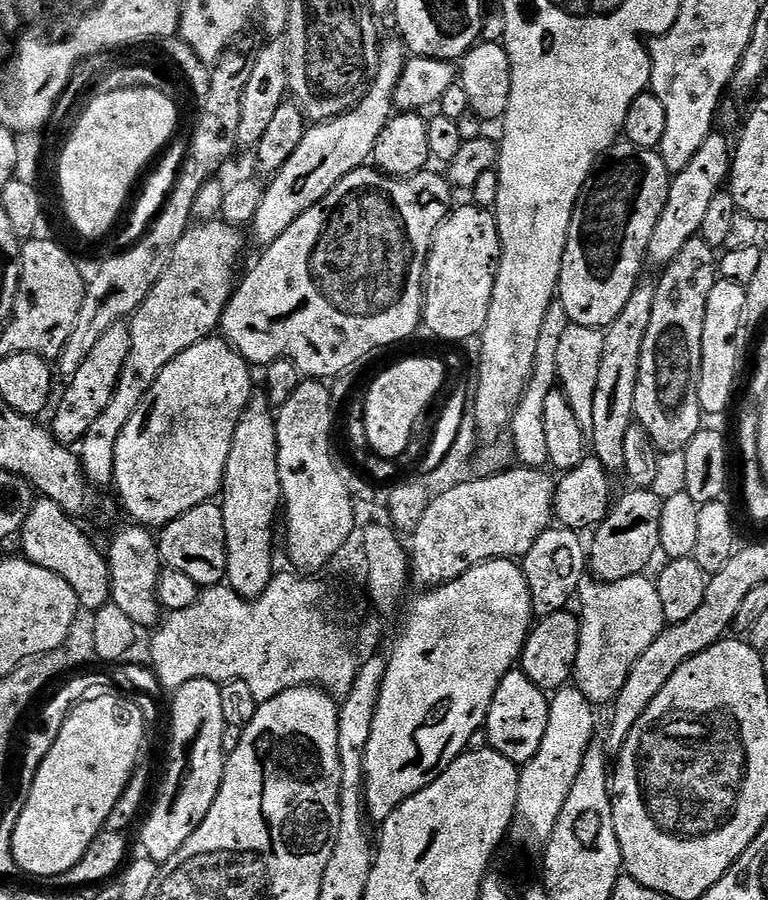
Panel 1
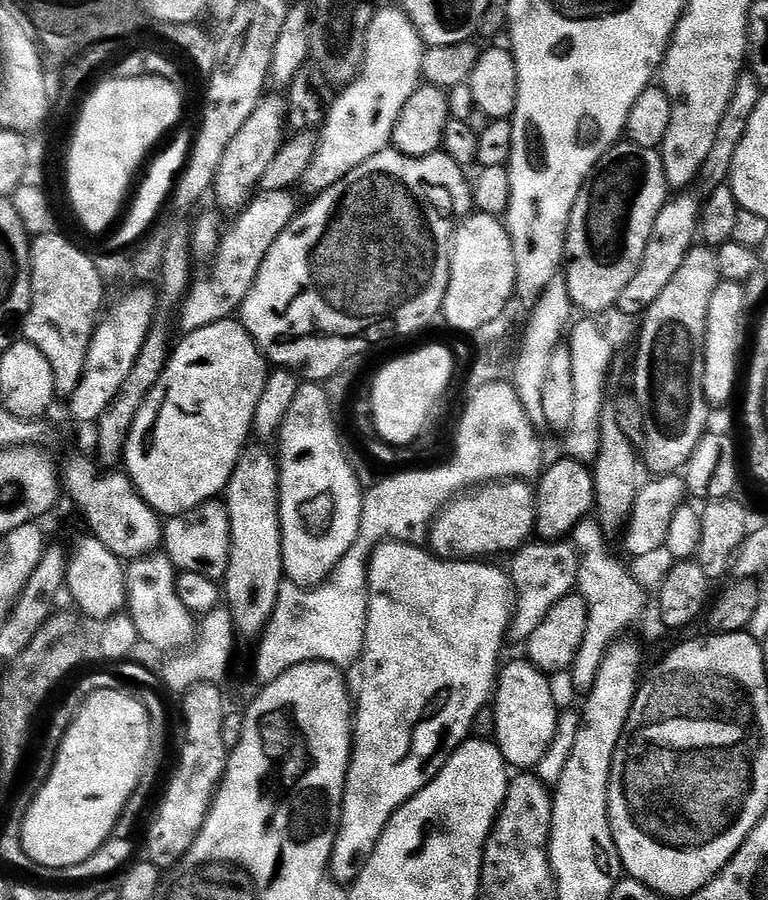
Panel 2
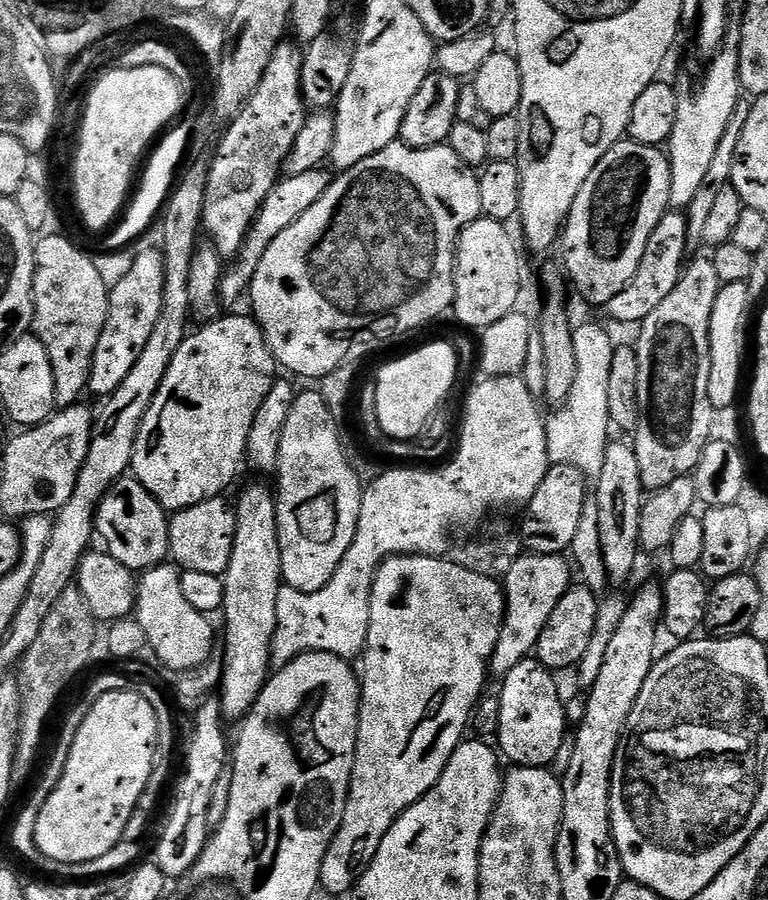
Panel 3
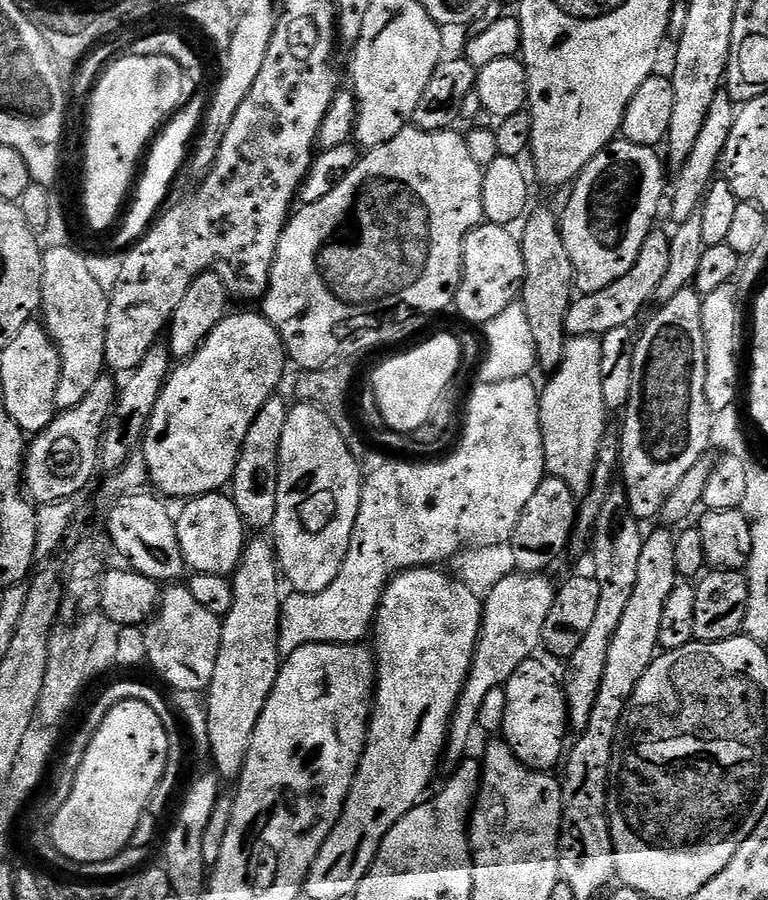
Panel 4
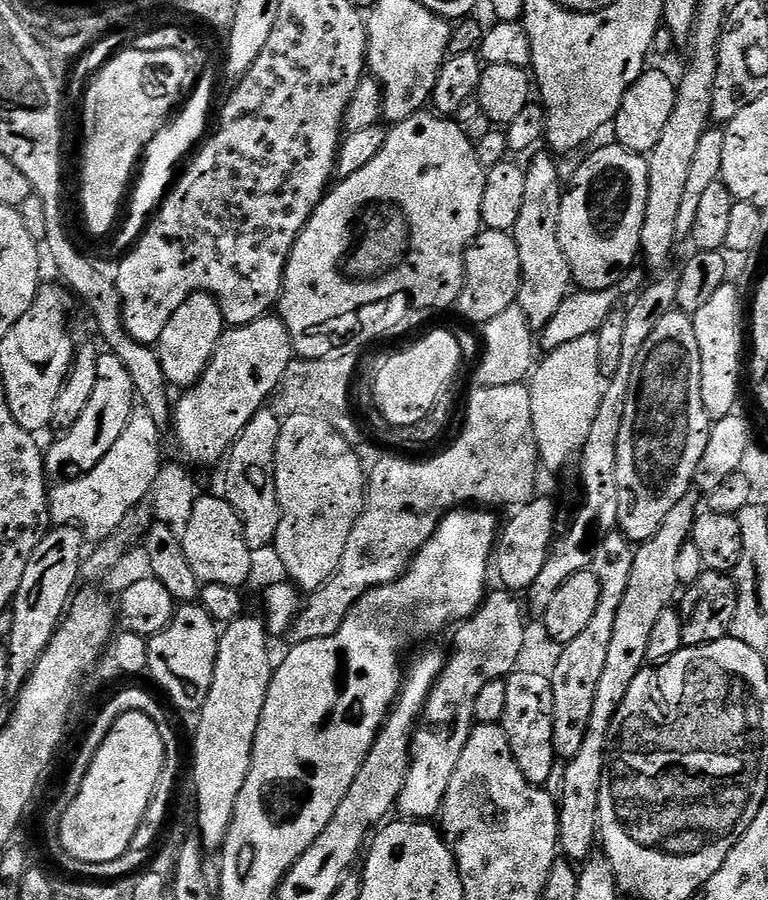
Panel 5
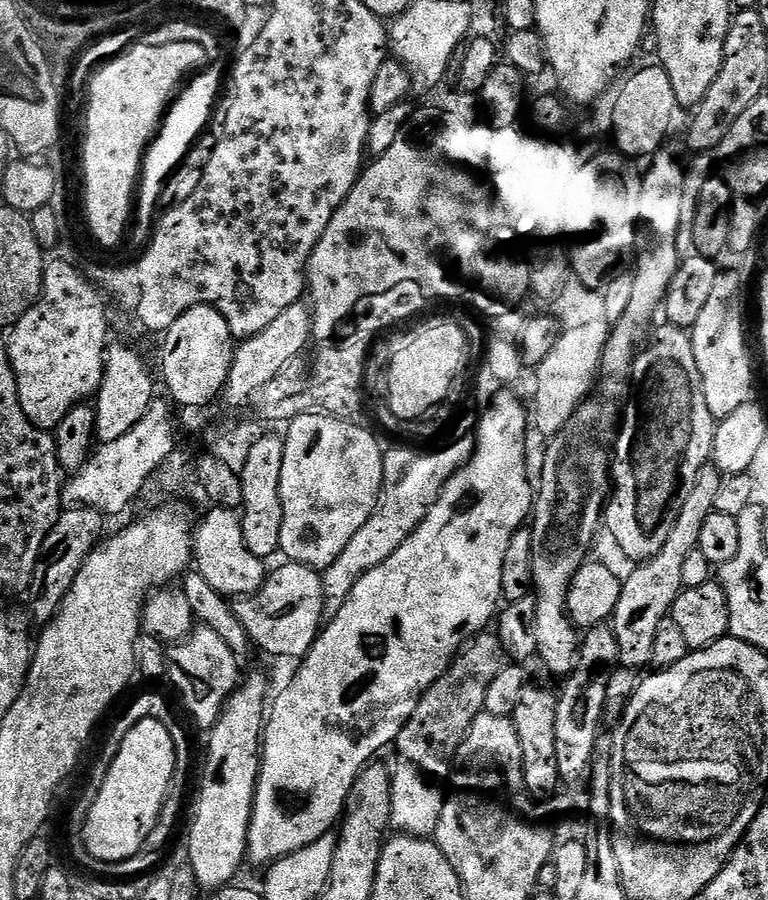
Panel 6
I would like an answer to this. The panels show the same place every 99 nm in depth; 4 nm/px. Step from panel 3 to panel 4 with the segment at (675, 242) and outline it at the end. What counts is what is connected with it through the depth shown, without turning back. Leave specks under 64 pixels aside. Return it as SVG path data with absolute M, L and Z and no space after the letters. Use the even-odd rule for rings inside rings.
M654 230L642 242L640 256L634 262L634 266L618 282L606 286L606 290L597 292L585 292L577 295L566 310L564 330L569 337L594 336L601 337L610 330L629 327L632 319L645 307L649 307L654 290L658 290L667 267L670 266L670 242L669 233Z

